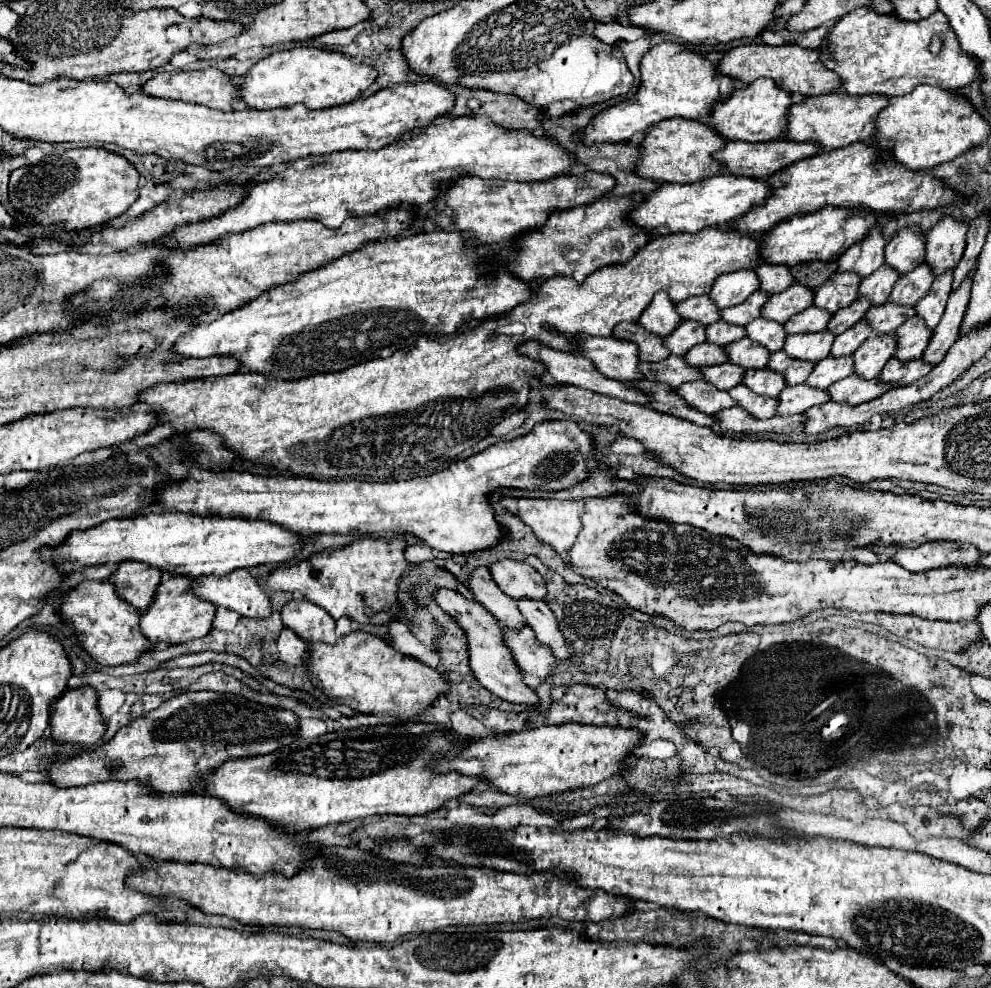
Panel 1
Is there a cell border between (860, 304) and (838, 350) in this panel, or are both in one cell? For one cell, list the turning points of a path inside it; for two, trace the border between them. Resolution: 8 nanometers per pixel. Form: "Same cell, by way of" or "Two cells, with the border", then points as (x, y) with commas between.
Two cells, with the border (835, 336), (841, 335), (844, 331), (858, 323), (858, 321), (865, 318)

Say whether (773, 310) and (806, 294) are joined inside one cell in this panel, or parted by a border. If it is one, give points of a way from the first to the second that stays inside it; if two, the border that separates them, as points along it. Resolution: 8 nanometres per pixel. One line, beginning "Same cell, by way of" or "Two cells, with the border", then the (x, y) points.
Same cell, by way of (787, 294)

